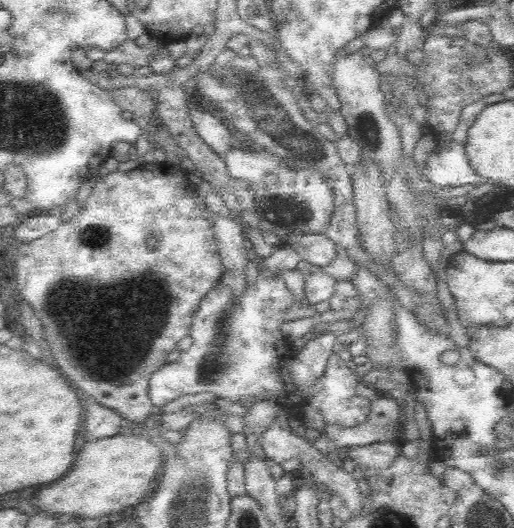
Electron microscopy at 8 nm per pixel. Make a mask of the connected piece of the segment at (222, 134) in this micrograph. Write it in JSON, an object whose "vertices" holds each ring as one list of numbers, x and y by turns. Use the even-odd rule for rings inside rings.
{"vertices":[[192,107,190,120,192,120,194,129,204,140,204,143,209,145,218,155,224,156,236,146,228,127,218,117,214,117,212,113,208,113,200,107]]}

